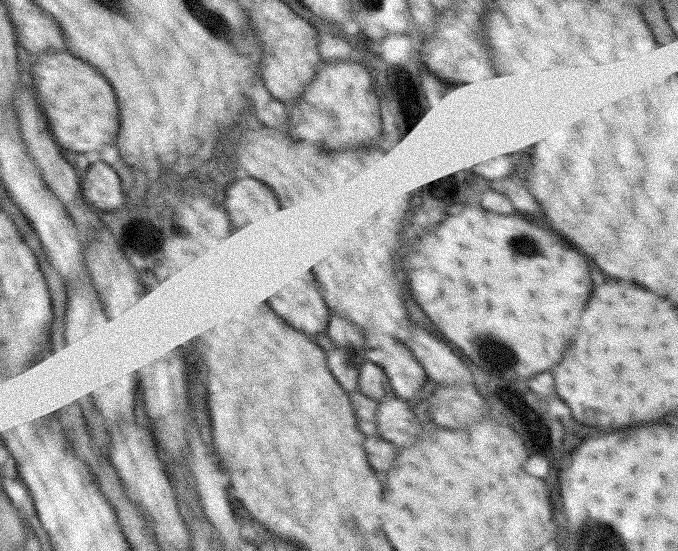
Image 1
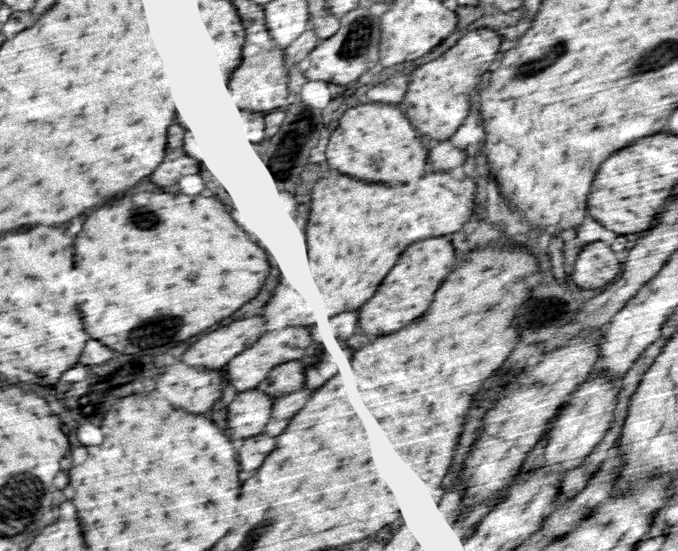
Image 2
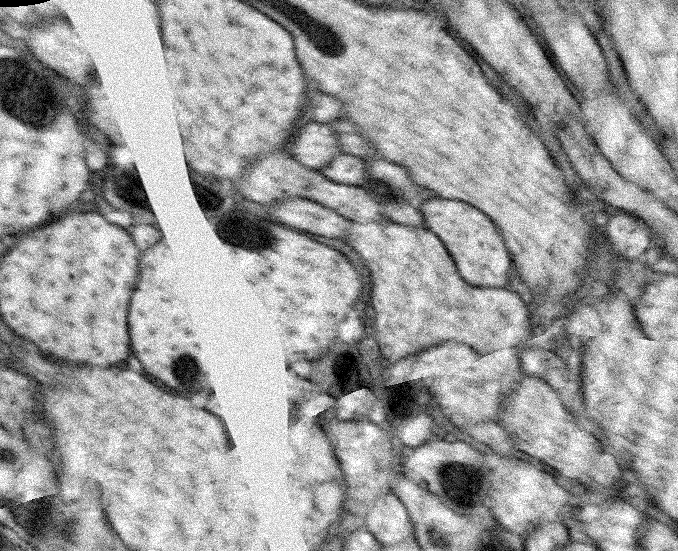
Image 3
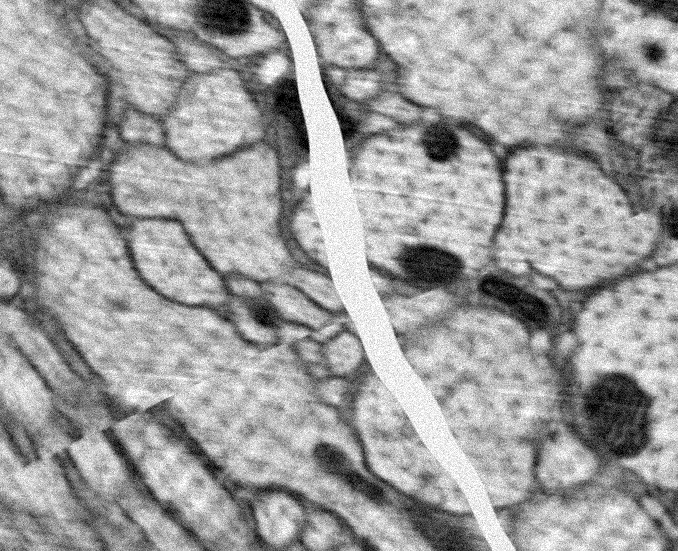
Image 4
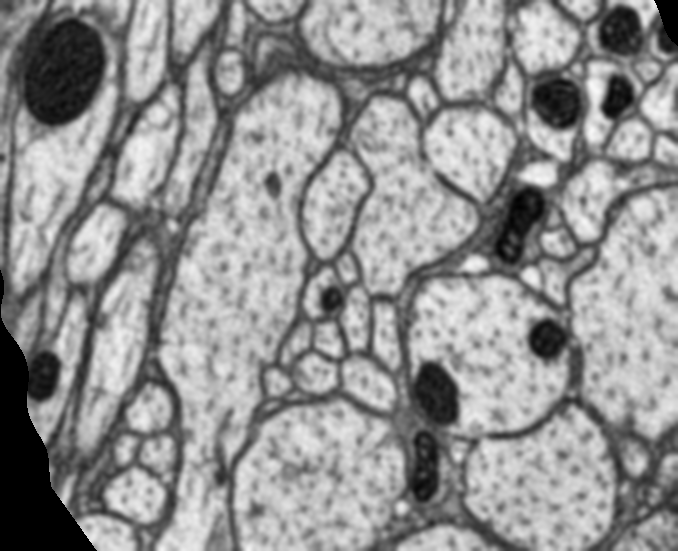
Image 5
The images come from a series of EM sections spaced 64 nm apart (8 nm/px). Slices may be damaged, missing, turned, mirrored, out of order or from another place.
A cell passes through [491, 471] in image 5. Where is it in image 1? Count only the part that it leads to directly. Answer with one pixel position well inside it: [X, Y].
[636, 359]

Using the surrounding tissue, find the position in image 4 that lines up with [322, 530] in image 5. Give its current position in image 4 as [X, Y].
[503, 422]

